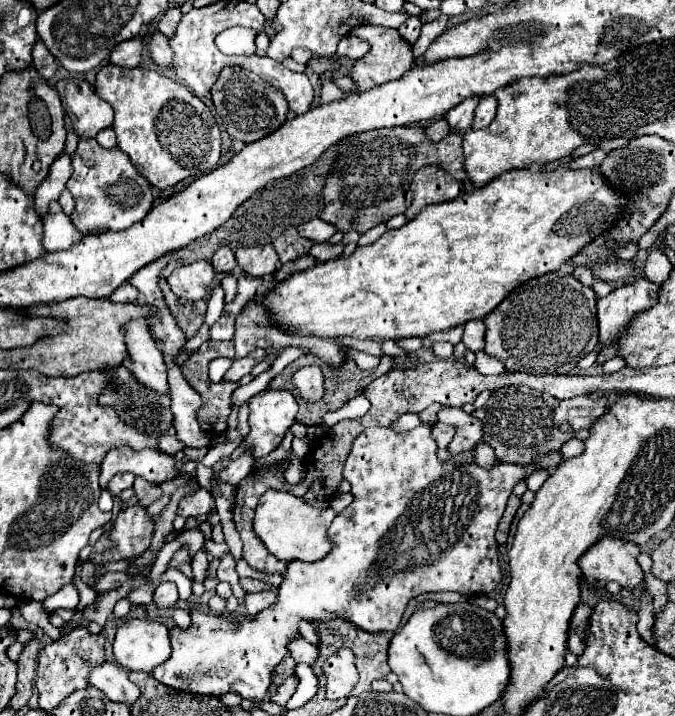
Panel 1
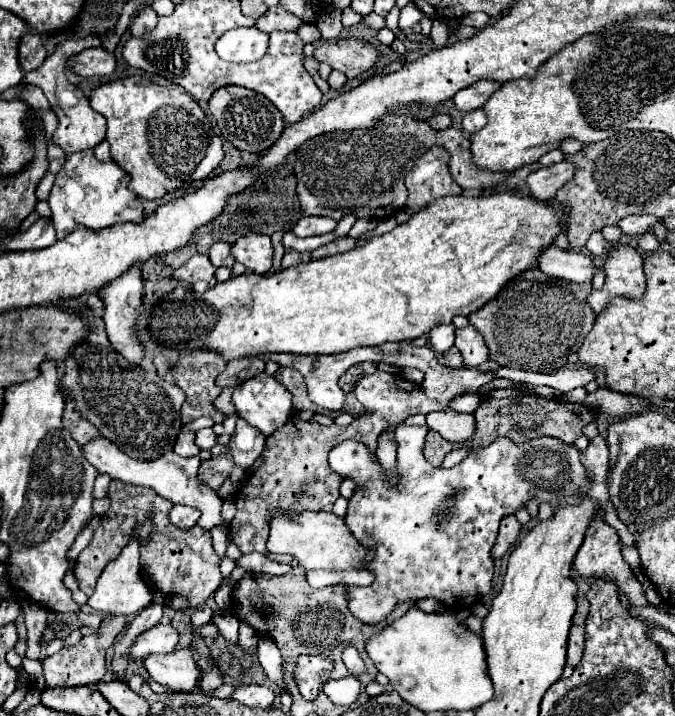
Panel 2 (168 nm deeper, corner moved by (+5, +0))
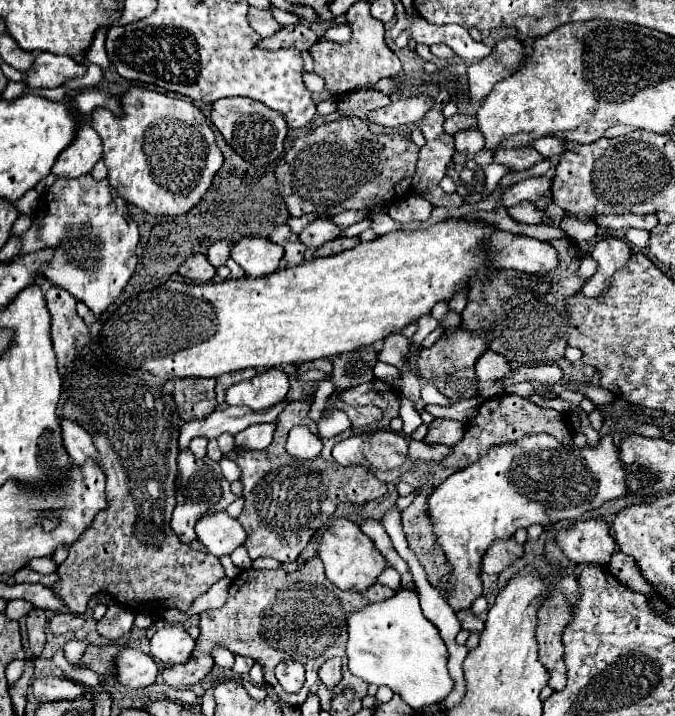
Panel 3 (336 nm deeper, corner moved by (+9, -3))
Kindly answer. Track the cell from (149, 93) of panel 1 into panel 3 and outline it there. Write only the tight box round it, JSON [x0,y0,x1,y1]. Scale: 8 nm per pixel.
[90,86,222,216]

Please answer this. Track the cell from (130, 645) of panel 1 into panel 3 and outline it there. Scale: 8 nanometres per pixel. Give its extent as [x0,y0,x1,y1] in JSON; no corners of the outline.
[150,626,194,664]

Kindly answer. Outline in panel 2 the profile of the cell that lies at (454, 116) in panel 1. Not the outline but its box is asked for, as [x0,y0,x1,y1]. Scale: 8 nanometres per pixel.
[454,79,500,111]

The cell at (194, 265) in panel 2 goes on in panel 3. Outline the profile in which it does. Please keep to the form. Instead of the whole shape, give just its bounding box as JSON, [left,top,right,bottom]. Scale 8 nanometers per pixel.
[178,254,216,284]

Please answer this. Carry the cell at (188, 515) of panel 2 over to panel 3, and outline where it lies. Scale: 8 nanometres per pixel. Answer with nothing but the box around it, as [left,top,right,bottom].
[172,450,236,542]

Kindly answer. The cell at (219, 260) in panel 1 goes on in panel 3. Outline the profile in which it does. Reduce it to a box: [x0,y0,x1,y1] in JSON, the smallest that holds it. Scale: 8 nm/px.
[208,240,232,268]

